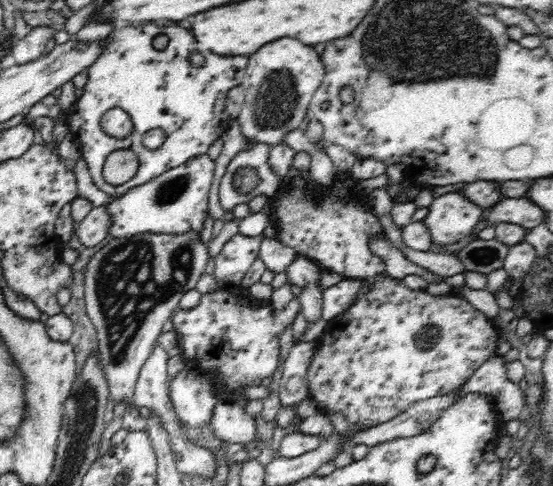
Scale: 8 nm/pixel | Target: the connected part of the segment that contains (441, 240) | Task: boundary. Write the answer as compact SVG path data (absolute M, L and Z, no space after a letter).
M451 192L433 199L420 222L426 228L431 244L449 246L469 235L481 216L481 206L463 198L458 192Z

